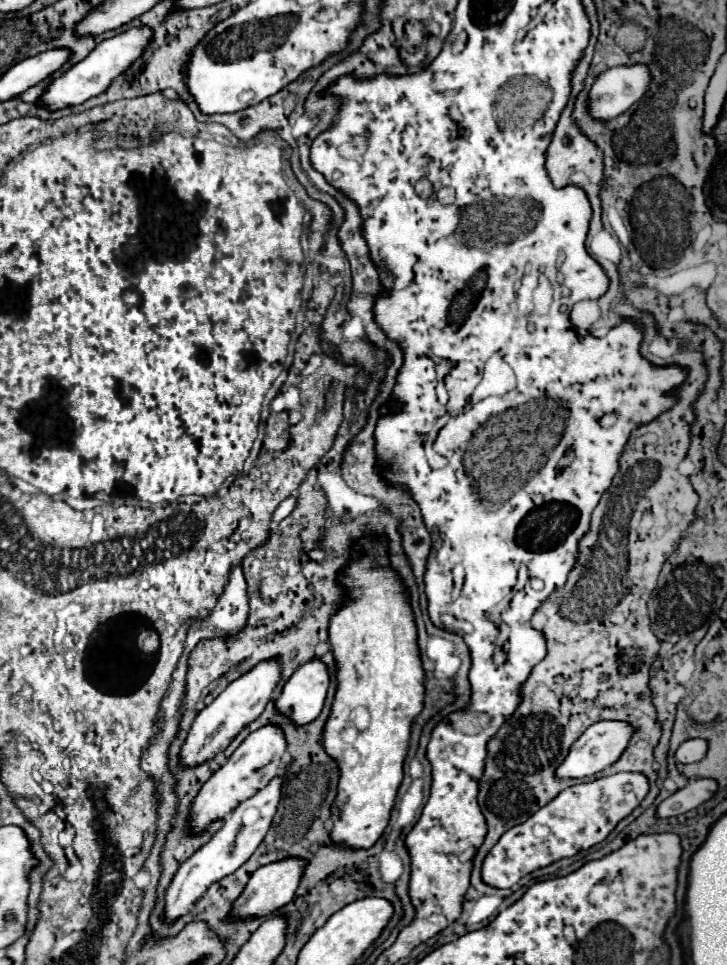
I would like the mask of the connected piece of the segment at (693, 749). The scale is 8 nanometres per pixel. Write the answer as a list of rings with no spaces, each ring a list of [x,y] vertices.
[[[688,739],[676,749],[674,757],[678,763],[696,763],[704,757],[704,753],[706,753],[704,739]]]

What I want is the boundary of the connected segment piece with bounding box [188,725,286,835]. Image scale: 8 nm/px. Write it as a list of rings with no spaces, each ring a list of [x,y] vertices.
[[[262,727],[254,733],[250,733],[240,747],[230,755],[228,763],[224,767],[220,767],[198,791],[198,795],[192,801],[190,807],[190,817],[188,817],[188,825],[190,825],[190,833],[192,835],[200,835],[204,833],[214,821],[224,819],[230,811],[234,811],[242,801],[250,799],[256,791],[264,789],[278,773],[280,765],[282,765],[282,757],[286,753],[286,741],[284,735],[278,727]]]

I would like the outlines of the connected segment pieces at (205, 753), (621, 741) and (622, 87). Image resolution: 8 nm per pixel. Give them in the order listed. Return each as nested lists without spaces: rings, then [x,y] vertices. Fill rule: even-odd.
[[[262,661],[260,665],[256,665],[256,669],[232,681],[210,705],[206,705],[196,715],[188,731],[188,737],[180,749],[180,763],[184,767],[196,767],[200,763],[214,759],[218,753],[222,753],[244,727],[248,727],[252,721],[260,717],[278,679],[280,679],[280,665],[276,665],[276,661]]]
[[[598,721],[590,725],[570,747],[568,755],[558,765],[554,775],[558,779],[584,779],[584,777],[592,777],[600,773],[602,769],[610,767],[612,763],[620,759],[620,753],[626,749],[630,735],[632,735],[632,729],[628,729],[628,725],[624,725],[622,721]]]
[[[644,65],[612,67],[598,75],[588,99],[586,113],[596,121],[610,121],[632,107],[648,89],[648,69]]]

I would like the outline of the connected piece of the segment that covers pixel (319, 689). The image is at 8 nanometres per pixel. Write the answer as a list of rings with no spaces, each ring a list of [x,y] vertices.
[[[308,661],[286,681],[280,697],[276,699],[276,711],[290,719],[296,727],[312,723],[324,705],[328,689],[328,669],[322,661]]]

